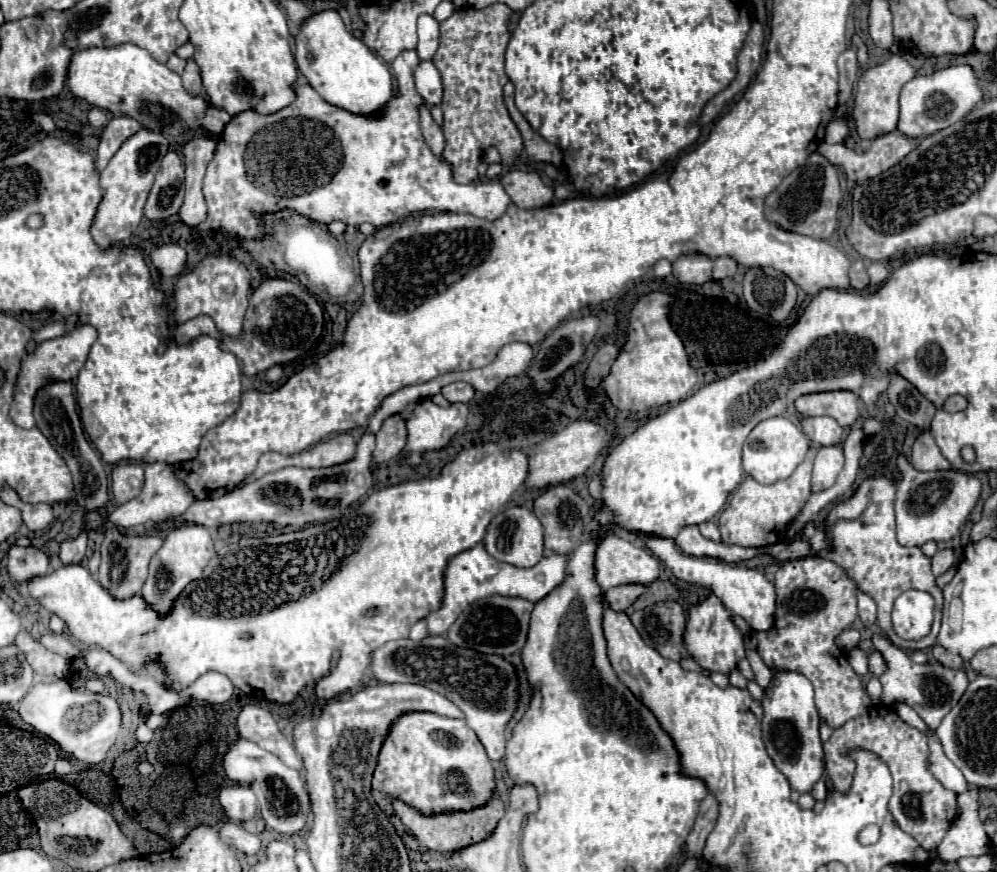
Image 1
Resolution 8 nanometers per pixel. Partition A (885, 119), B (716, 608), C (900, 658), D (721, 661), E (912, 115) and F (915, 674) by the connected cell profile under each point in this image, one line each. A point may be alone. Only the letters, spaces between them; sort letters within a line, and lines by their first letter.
A
B D
C F
E

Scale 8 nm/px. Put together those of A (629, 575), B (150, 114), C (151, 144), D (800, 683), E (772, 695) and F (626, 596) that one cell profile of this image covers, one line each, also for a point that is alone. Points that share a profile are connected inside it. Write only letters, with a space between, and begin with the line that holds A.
A
B
C
D E
F

